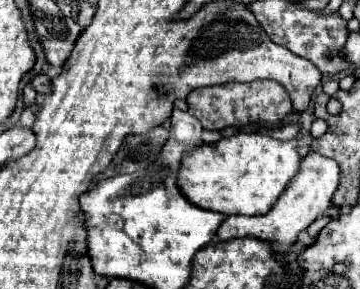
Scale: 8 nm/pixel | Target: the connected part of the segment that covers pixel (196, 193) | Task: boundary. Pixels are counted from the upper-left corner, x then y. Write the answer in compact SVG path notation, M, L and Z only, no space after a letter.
M239 131L231 138L195 148L183 160L177 184L181 192L199 208L215 210L225 216L267 214L285 192L301 168L297 138L277 140L267 133Z

